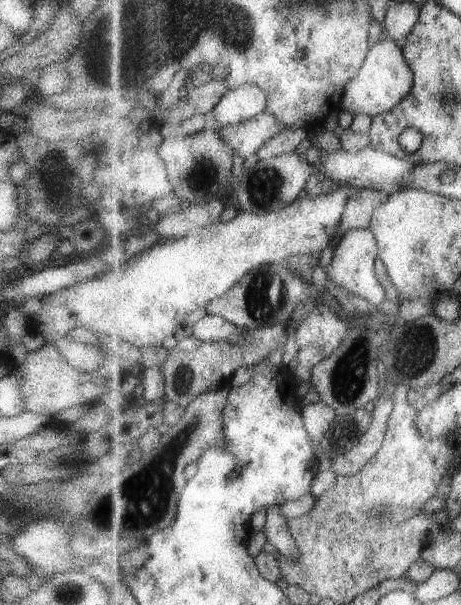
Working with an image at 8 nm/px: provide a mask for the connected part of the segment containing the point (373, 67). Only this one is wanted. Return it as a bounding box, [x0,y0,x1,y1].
[343,37,416,118]

